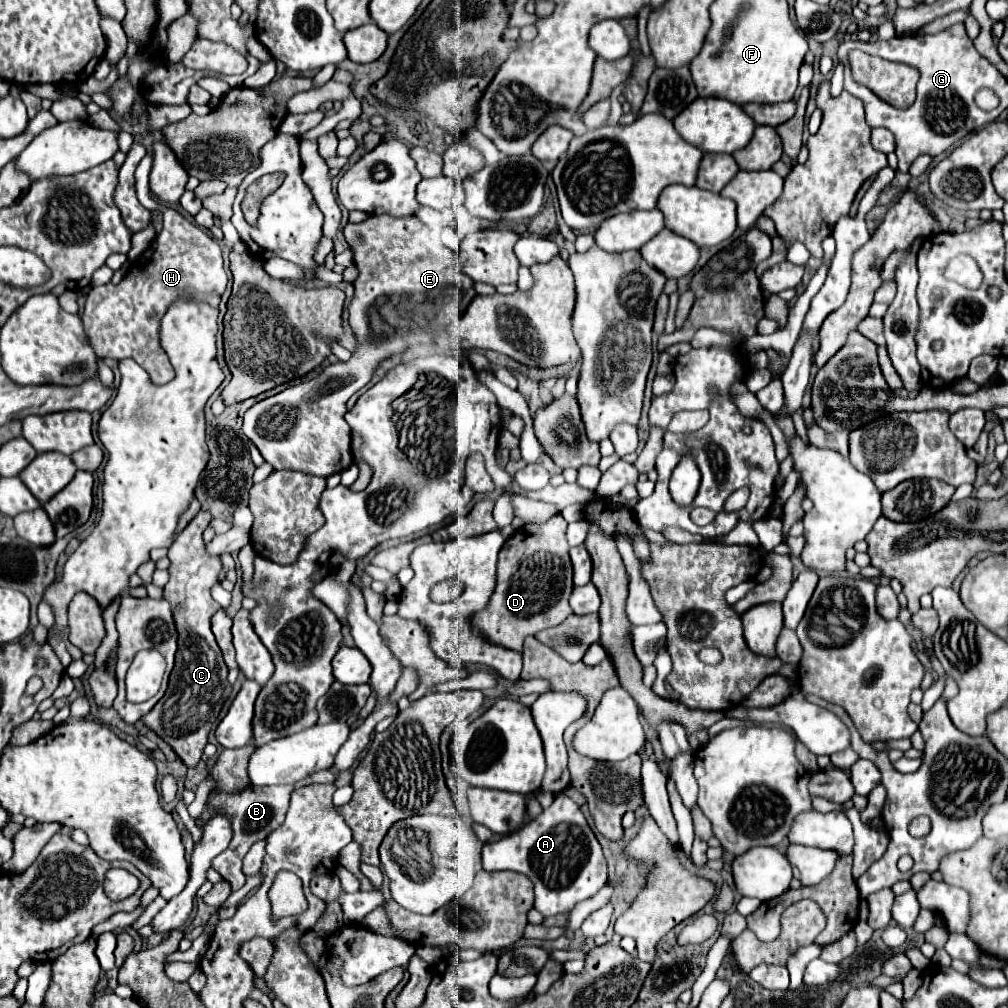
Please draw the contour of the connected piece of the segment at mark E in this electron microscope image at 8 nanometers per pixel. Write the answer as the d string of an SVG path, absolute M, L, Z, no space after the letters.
M387 214L369 216L359 224L345 224L343 236L353 252L353 262L359 270L355 286L355 296L349 304L349 326L357 338L357 348L347 362L337 362L327 366L317 378L301 382L297 386L289 386L275 396L269 396L261 402L255 402L243 420L243 432L247 438L259 448L261 456L275 470L299 470L311 476L331 476L335 472L343 472L351 462L351 428L345 422L347 400L361 390L373 376L375 368L381 360L409 350L413 344L431 344L447 324L455 322L463 314L463 298L465 304L475 296L473 280L461 270L459 256L449 248L439 248L429 238L429 228L417 218L393 218Z

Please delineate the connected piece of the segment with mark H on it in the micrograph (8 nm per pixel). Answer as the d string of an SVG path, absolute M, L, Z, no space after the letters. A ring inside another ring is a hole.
M161 206L161 212L163 230L129 266L129 272L119 284L91 288L81 316L85 334L99 358L133 358L149 372L155 384L167 384L173 378L173 366L159 342L159 320L167 306L183 298L201 300L217 308L227 286L219 244L177 210Z

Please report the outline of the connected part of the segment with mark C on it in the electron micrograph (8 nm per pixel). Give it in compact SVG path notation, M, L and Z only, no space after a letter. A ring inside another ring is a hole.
M199 512L169 546L169 582L163 588L163 598L173 606L173 620L179 636L177 654L163 698L143 718L143 722L157 736L173 746L185 766L197 766L201 760L209 730L217 722L221 706L231 694L231 684L227 682L227 666L211 632L211 616L221 608L211 598L211 586L219 582L217 576L221 572L221 560L209 558L205 554L203 530L209 526L209 522L209 512Z

